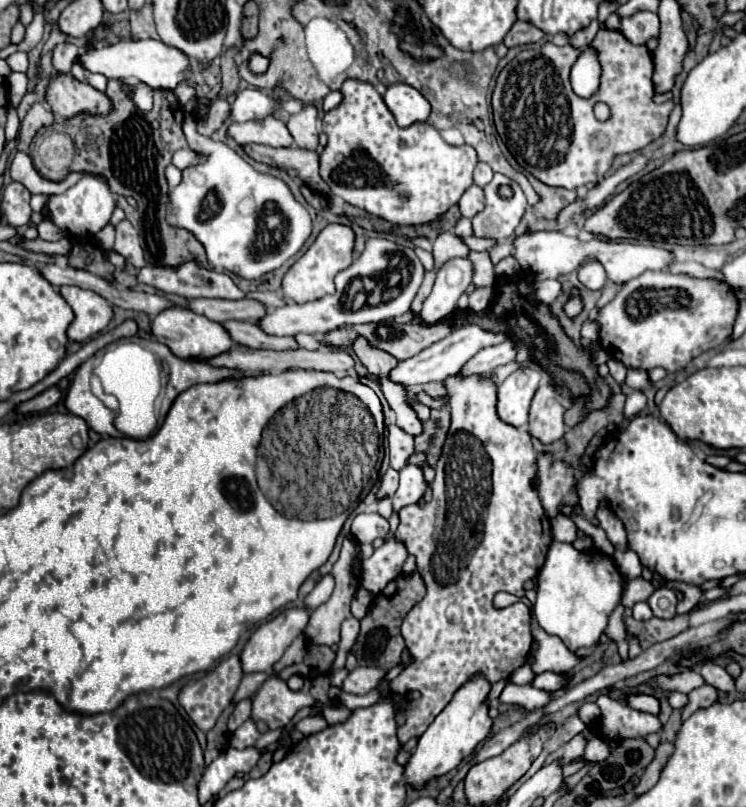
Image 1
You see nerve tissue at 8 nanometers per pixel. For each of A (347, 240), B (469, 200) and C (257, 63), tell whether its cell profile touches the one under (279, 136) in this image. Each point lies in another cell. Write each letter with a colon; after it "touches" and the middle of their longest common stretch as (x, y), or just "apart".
A: apart
B: apart
C: apart

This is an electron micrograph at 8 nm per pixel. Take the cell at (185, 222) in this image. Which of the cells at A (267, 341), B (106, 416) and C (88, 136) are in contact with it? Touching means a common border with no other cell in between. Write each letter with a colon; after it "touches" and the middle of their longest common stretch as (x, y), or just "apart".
A: apart
B: apart
C: touches (186, 230)

